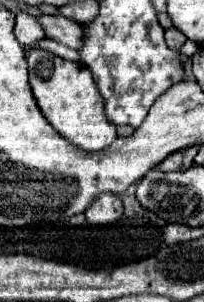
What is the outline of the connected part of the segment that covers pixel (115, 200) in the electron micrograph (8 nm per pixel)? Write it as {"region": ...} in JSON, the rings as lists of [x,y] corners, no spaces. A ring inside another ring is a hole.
{"region":[[[110,191],[100,193],[86,209],[86,219],[92,225],[114,223],[120,217],[122,217],[122,199]]]}

